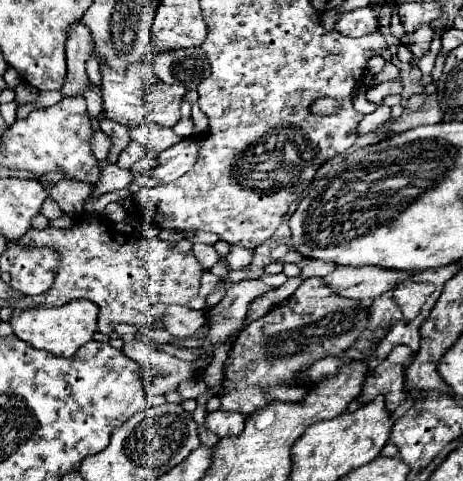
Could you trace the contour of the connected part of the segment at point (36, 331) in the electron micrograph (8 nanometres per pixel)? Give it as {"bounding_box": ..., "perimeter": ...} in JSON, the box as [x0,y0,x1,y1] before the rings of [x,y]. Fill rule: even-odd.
{"bounding_box":[11,299,99,357],"perimeter":[[[81,299],[81,301],[69,301],[61,307],[51,307],[51,309],[45,309],[45,307],[15,309],[11,317],[11,325],[13,325],[13,333],[21,341],[41,351],[53,353],[57,357],[71,357],[79,347],[89,343],[97,333],[97,317],[99,317],[99,307],[95,307],[95,303],[91,301]]]}

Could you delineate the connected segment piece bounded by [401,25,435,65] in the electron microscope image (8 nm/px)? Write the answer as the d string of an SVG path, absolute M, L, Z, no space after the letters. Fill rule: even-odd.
M421 25L419 31L415 31L415 33L405 33L405 35L401 37L401 43L407 45L409 51L413 53L411 65L417 65L417 61L429 51L429 43L431 43L433 35L435 35L435 33L433 33L433 29L431 29L429 25Z

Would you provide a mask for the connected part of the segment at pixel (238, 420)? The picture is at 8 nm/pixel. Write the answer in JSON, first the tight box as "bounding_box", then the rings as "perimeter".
{"bounding_box":[207,411,245,439],"perimeter":[[[213,411],[207,415],[207,429],[213,431],[219,439],[223,437],[237,437],[241,435],[245,427],[245,415],[241,413],[223,413],[223,411]]]}

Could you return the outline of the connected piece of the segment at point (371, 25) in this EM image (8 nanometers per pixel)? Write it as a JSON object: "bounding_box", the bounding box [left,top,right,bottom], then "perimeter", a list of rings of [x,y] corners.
{"bounding_box":[335,3,381,37],"perimeter":[[[371,3],[363,9],[355,9],[341,15],[341,19],[335,23],[335,29],[345,31],[345,35],[351,35],[351,37],[361,37],[367,33],[381,31],[381,25],[377,23],[375,15],[377,15],[377,5]]]}

